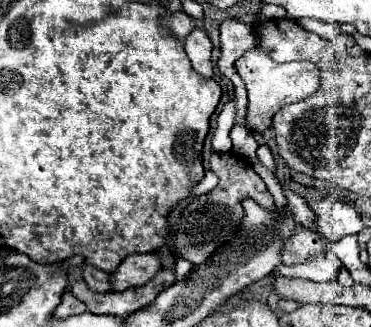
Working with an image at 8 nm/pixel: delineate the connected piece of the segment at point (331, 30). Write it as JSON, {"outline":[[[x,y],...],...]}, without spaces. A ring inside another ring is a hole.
{"outline":[[[304,18],[304,20],[298,20],[298,24],[302,28],[306,28],[306,30],[310,30],[310,32],[318,34],[320,38],[326,38],[326,40],[334,40],[338,36],[338,32],[340,32],[338,24],[322,24],[318,20],[306,20]]]}

